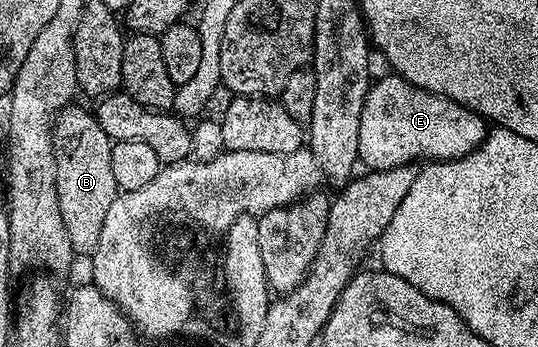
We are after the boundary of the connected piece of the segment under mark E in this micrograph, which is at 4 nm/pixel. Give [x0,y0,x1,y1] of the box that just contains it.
[357,74,488,172]

